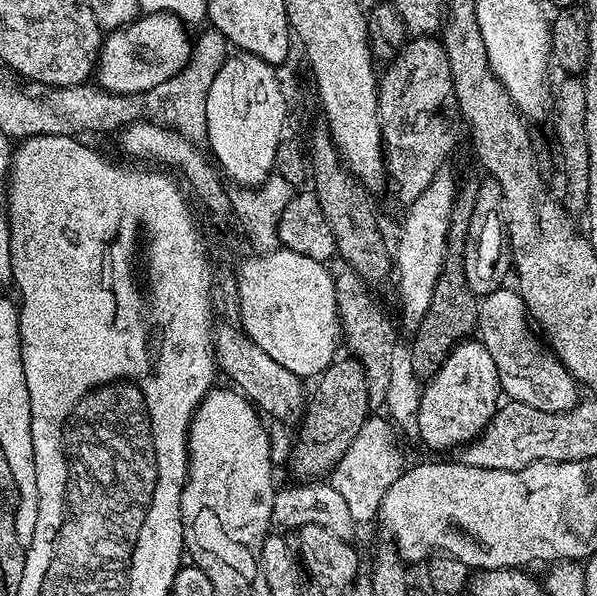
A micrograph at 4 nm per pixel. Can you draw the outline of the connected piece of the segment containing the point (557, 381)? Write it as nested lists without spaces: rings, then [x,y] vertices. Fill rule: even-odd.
[[[502,286],[477,301],[477,330],[483,346],[494,359],[502,393],[509,399],[523,402],[535,410],[548,413],[569,412],[580,401],[580,387],[574,377],[546,345],[535,338],[525,322],[528,308],[520,293]]]

